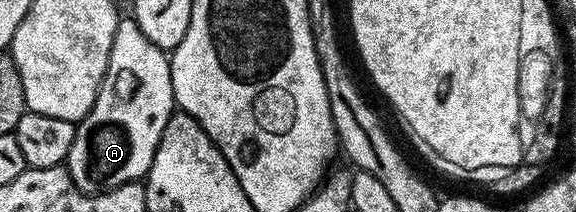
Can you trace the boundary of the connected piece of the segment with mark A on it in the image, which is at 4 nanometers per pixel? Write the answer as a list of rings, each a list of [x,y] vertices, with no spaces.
[[[132,16],[120,18],[115,27],[115,39],[111,39],[111,55],[107,59],[107,71],[103,83],[95,95],[91,111],[82,121],[76,122],[75,139],[71,139],[71,151],[67,158],[67,168],[75,187],[90,195],[106,193],[120,185],[141,181],[148,173],[169,116],[175,111],[173,88],[171,87],[170,54],[155,47]]]

